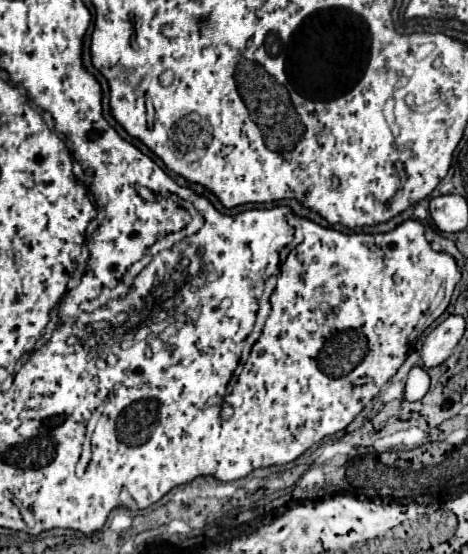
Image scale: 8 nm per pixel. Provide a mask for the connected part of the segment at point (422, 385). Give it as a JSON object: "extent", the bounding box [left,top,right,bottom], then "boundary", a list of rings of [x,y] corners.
{"extent":[406,370,430,396],"boundary":[[[410,370],[408,380],[406,380],[406,396],[424,396],[430,388],[430,378],[426,372],[418,372],[418,370]]]}

